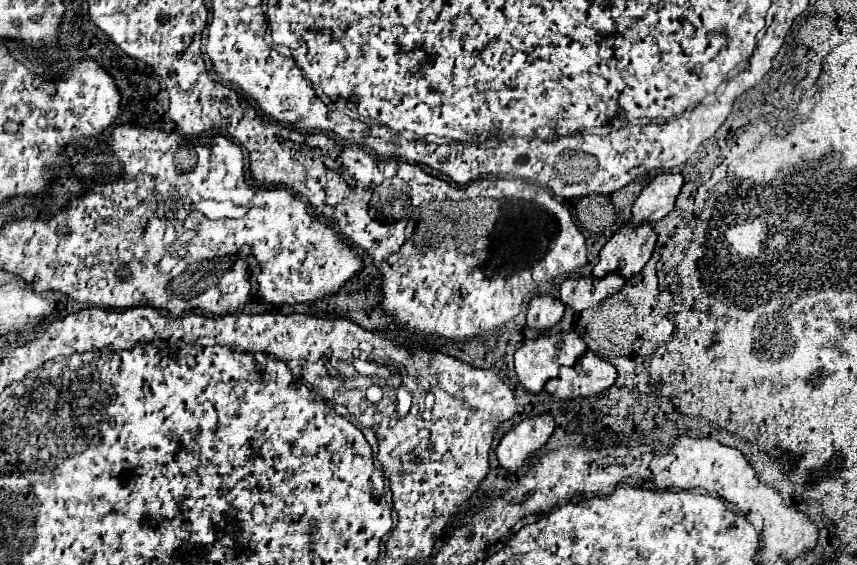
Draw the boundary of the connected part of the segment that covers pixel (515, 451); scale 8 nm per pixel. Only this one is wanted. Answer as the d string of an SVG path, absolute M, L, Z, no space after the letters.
M550 415L524 419L502 437L496 449L500 465L506 471L516 473L532 459L536 451L540 451L548 443L552 433L554 433L554 419Z

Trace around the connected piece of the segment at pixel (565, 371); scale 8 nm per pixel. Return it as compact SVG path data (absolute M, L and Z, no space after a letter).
M592 351L584 353L576 365L560 367L560 375L546 383L546 391L556 399L584 399L600 395L616 383L616 369L598 359Z

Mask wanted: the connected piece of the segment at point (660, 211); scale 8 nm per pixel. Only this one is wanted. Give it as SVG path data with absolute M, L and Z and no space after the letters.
M660 173L638 195L632 207L632 225L656 223L674 209L674 201L682 187L682 175Z

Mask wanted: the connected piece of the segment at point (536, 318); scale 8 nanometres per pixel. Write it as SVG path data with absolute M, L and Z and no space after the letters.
M538 295L530 301L530 309L528 309L528 327L536 329L536 331L544 331L544 329L552 329L554 325L560 323L564 313L564 305L550 297L550 295Z

